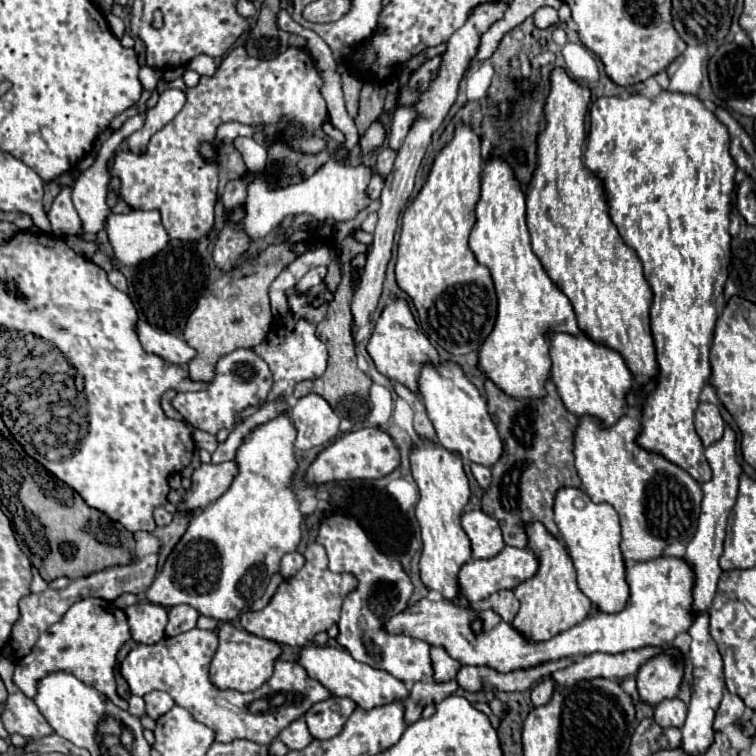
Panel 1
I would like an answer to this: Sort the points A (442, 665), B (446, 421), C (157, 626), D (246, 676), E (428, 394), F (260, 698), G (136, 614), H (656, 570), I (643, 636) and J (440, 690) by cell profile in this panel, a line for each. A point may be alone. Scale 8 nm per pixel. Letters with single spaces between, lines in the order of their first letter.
A
B E
C G
D
F
H I
J

